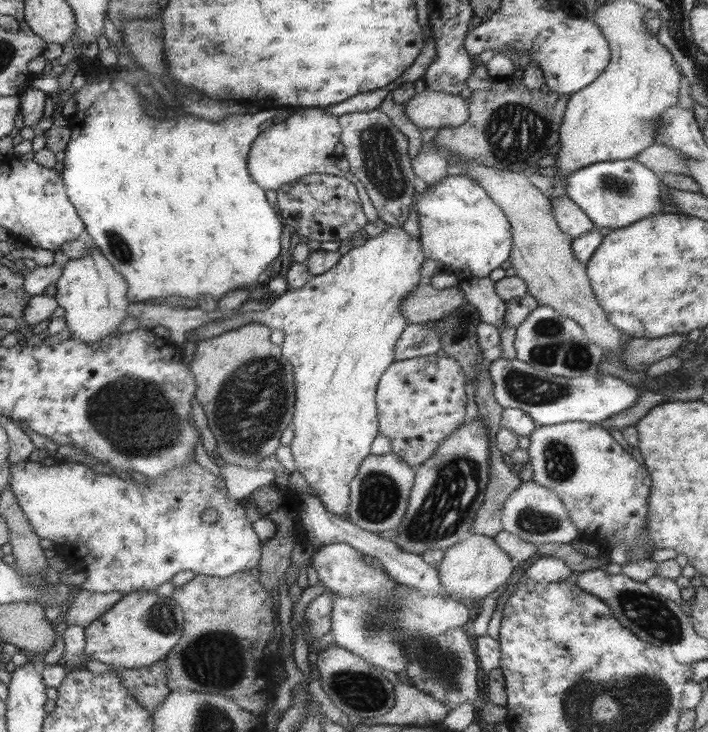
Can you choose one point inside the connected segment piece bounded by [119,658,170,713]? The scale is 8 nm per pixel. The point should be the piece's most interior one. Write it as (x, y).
(148, 685)

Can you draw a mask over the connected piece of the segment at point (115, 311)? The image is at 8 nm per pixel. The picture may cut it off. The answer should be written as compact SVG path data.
M93 249L82 259L69 260L63 266L63 277L59 279L59 292L57 300L61 308L67 310L65 318L69 328L73 330L75 338L83 339L85 343L93 345L101 339L113 336L118 324L125 318L125 279L121 274L115 272L115 267L109 259L101 252L101 249Z

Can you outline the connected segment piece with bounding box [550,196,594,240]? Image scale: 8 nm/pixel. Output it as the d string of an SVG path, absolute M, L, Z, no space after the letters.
M561 196L550 201L554 219L563 232L573 240L575 236L589 232L594 224L585 216L585 213L569 198Z

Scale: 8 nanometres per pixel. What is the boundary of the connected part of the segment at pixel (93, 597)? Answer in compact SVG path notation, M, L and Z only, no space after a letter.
M81 589L65 612L65 623L67 626L79 625L87 628L91 623L95 622L98 617L109 612L109 610L115 606L115 602L123 595L123 593L117 591L96 593Z

